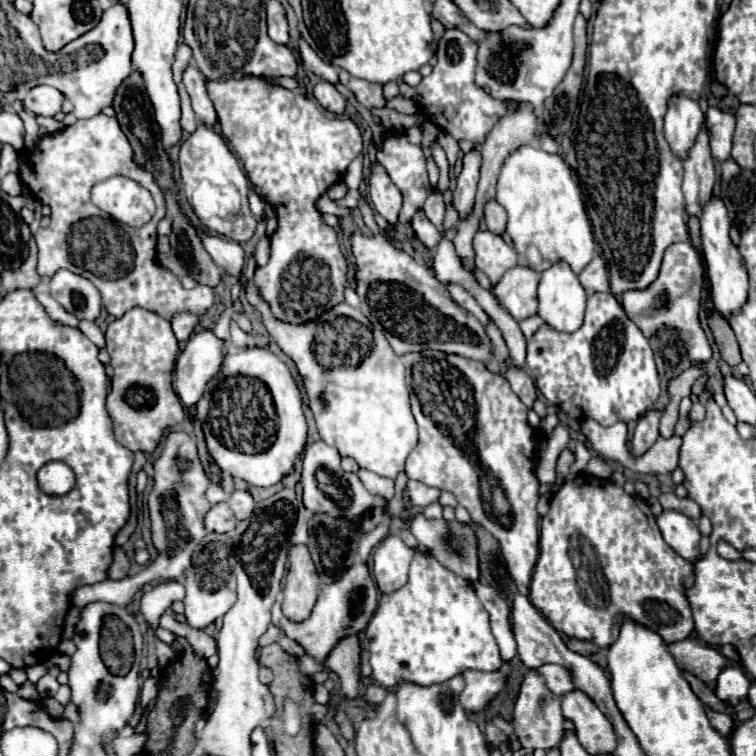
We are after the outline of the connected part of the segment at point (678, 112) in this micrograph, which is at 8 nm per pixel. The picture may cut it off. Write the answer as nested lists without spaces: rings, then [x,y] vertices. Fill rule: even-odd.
[[[673,97],[665,115],[665,139],[681,161],[687,159],[701,127],[703,111],[699,109],[699,103],[687,97]]]

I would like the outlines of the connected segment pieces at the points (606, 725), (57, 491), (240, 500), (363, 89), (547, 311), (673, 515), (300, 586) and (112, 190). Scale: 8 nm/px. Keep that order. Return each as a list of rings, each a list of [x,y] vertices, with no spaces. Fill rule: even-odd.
[[[575,689],[565,693],[561,705],[563,705],[563,717],[573,721],[577,739],[587,749],[589,755],[615,751],[617,741],[611,723],[583,691]]]
[[[51,461],[43,465],[37,473],[39,489],[47,495],[65,495],[75,485],[75,473],[63,461]]]
[[[233,491],[233,495],[229,497],[227,503],[233,509],[237,519],[247,519],[251,515],[251,511],[253,511],[253,505],[255,505],[253,497],[247,491]]]
[[[347,71],[339,73],[339,81],[351,89],[357,97],[357,101],[367,107],[367,109],[381,109],[385,107],[385,97],[383,97],[383,85],[379,83],[369,83],[365,79],[355,79],[353,75],[347,75]]]
[[[555,263],[541,273],[539,317],[553,329],[573,333],[583,325],[587,295],[567,263]]]
[[[663,511],[657,517],[663,539],[687,561],[699,559],[699,525],[695,519],[679,511]]]
[[[293,545],[289,551],[289,573],[283,589],[283,613],[289,621],[305,621],[319,595],[319,577],[305,545]]]
[[[109,177],[91,189],[91,201],[107,211],[119,223],[131,227],[143,227],[155,213],[156,206],[151,193],[135,181],[122,177]]]

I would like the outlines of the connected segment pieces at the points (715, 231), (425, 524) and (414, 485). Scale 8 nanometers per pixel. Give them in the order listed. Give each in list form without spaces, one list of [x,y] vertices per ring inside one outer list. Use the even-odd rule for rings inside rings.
[[[713,197],[701,215],[701,237],[703,237],[703,257],[705,257],[707,277],[709,277],[709,285],[711,285],[713,307],[725,321],[729,321],[733,315],[737,315],[739,309],[747,303],[747,289],[749,289],[747,269],[745,269],[743,257],[739,255],[737,247],[729,239],[729,227],[731,225],[729,225],[727,209],[723,207],[723,201]]]
[[[415,513],[409,519],[409,531],[419,541],[419,547],[427,549],[443,567],[453,571],[455,575],[463,577],[469,583],[479,579],[479,555],[477,555],[477,535],[469,523],[459,523],[457,519],[445,521],[441,519],[427,519],[423,513]]]
[[[409,479],[407,483],[407,493],[409,493],[409,499],[415,507],[427,507],[431,503],[435,503],[441,495],[441,489],[435,489],[435,487],[427,487],[425,483],[419,483],[419,481],[413,481]]]

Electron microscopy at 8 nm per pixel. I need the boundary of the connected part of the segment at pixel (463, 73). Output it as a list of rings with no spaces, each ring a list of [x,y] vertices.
[[[449,29],[439,41],[439,55],[431,75],[423,77],[417,87],[409,87],[401,83],[403,97],[419,97],[425,115],[445,133],[455,137],[457,141],[469,139],[473,143],[483,143],[493,125],[507,115],[509,103],[497,101],[487,95],[481,87],[475,87],[475,51],[477,43],[471,41],[463,31]]]

